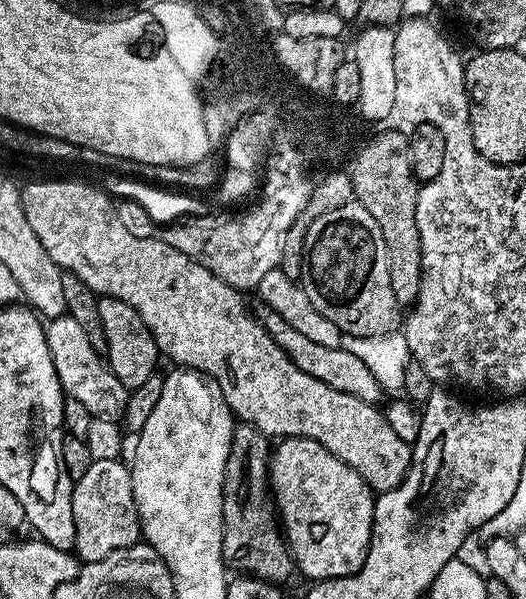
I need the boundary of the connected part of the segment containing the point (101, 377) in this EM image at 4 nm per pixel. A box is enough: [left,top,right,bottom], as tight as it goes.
[46,314,128,419]

